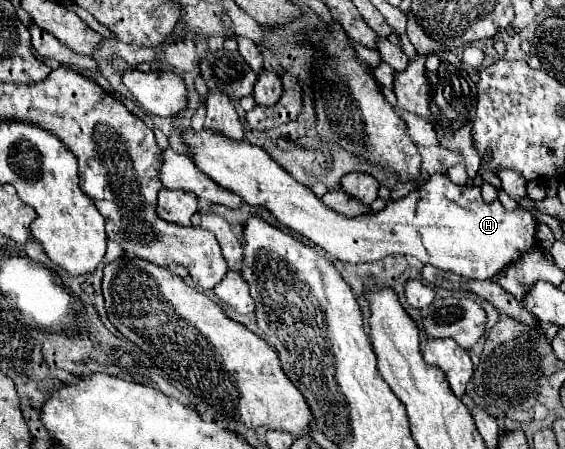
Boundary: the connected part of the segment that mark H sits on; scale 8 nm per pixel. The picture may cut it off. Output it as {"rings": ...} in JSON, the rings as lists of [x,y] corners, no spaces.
{"rings":[[[186,131],[184,143],[190,147],[196,167],[220,187],[240,195],[252,207],[268,209],[284,227],[322,247],[342,263],[372,263],[388,255],[412,255],[436,269],[476,281],[494,281],[506,267],[536,247],[536,219],[530,211],[506,211],[496,199],[484,203],[478,187],[454,185],[446,175],[432,175],[424,187],[410,191],[398,201],[386,203],[378,213],[344,217],[328,209],[306,185],[298,183],[270,155],[250,145],[236,143],[214,131]]]}

